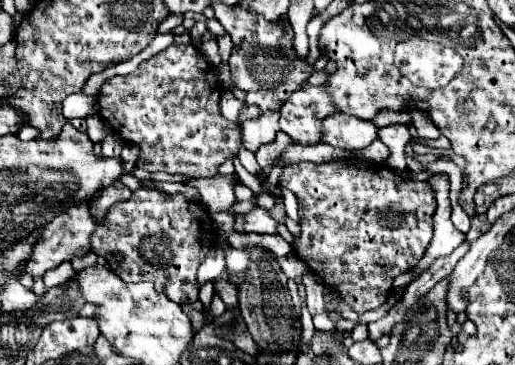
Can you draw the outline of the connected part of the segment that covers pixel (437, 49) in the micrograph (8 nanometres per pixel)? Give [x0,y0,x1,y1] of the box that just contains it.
[394,37,463,89]

